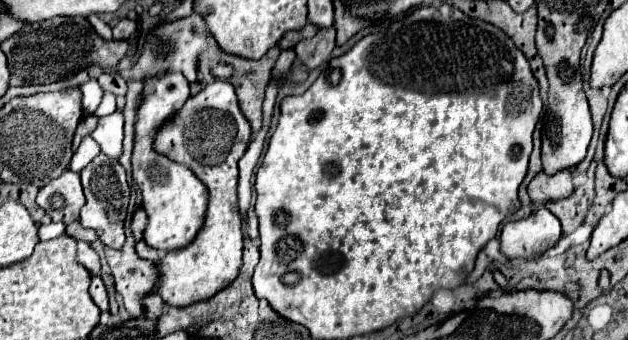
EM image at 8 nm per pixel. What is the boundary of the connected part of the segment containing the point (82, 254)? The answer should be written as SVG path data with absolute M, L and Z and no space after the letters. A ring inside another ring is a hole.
M78 241L76 261L80 261L80 265L84 265L90 275L98 275L100 273L100 259L94 253L94 249L88 243L84 243L84 241Z

